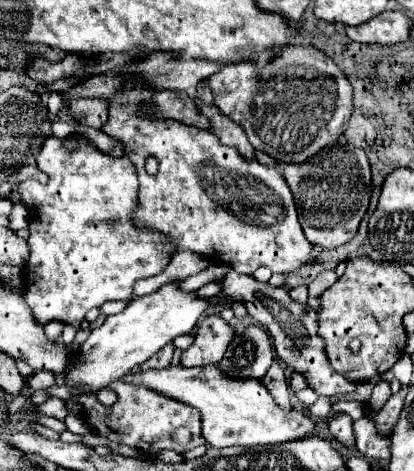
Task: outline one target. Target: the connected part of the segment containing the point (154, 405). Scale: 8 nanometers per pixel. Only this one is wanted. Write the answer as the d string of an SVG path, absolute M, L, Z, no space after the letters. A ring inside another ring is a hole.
M117 380L111 386L117 392L117 402L113 408L105 408L105 412L103 412L103 404L97 402L95 394L83 394L79 398L73 398L85 404L83 420L91 428L95 428L99 434L107 436L113 442L139 448L143 452L157 452L163 448L173 448L177 452L183 452L183 450L203 444L203 436L199 428L199 412L195 408L187 404L179 404L177 400L167 400L167 396L159 396L159 392L151 392L151 388L143 388L139 384L127 384L125 380ZM181 426L191 430L191 440L183 446L173 440L175 430Z

